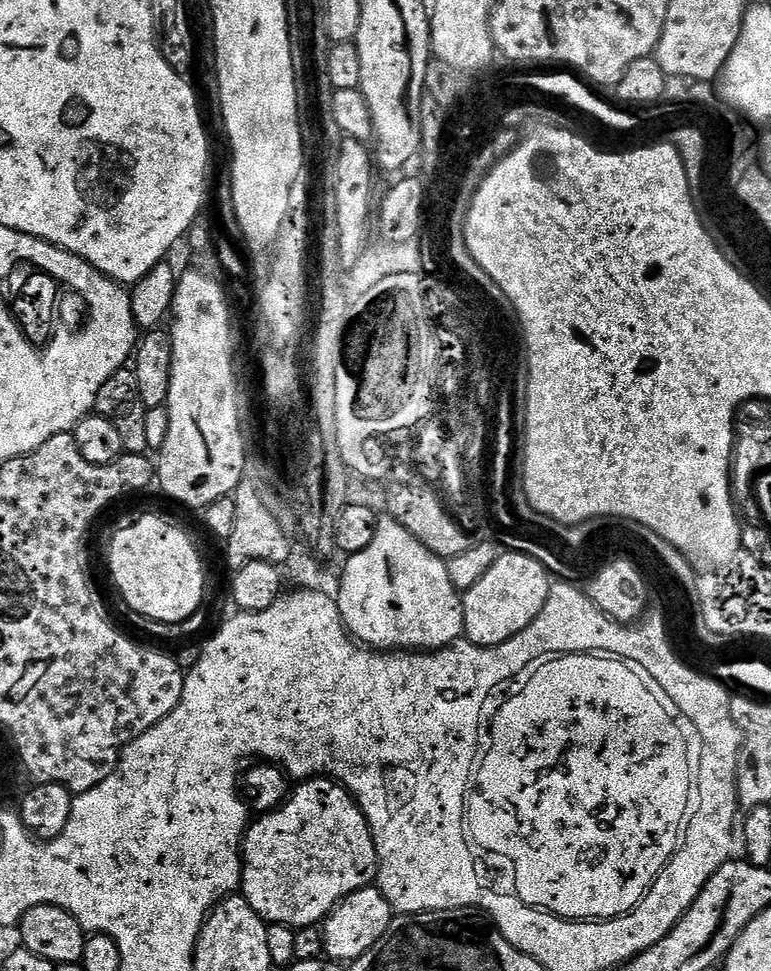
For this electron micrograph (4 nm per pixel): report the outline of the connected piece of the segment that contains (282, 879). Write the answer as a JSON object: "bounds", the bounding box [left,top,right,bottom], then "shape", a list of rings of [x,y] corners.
{"bounds":[242,778,378,929],"shape":[[[313,778],[297,783],[291,789],[290,795],[285,800],[284,805],[275,808],[273,812],[265,812],[259,818],[253,819],[248,828],[248,833],[244,835],[244,846],[242,849],[242,859],[244,862],[244,874],[242,877],[242,894],[250,902],[250,906],[269,925],[285,924],[288,928],[301,929],[311,928],[327,920],[328,916],[335,908],[345,900],[350,894],[358,890],[369,887],[377,879],[378,861],[376,859],[376,843],[372,837],[372,827],[368,825],[368,819],[364,817],[364,812],[356,802],[355,796],[342,784],[337,784],[331,778]]]}

